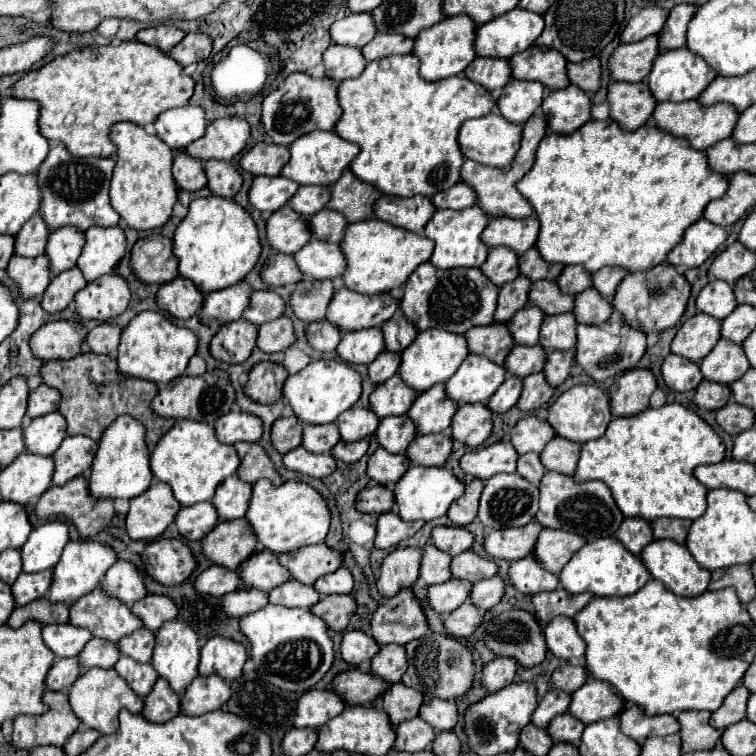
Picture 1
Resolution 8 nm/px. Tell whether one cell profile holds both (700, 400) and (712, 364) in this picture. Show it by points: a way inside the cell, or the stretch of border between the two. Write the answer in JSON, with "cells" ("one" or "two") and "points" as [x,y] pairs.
{"cells":"two","points":[[703,380],[714,381],[715,383],[722,383],[723,385],[730,386]]}

